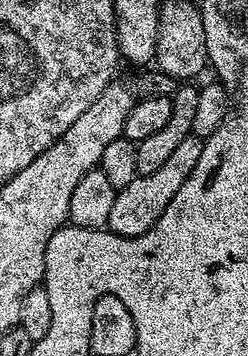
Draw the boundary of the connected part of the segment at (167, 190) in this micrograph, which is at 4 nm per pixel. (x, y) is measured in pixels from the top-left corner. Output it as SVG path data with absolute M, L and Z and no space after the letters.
M190 135L176 146L176 151L164 161L164 166L157 168L154 173L147 176L138 176L128 186L117 189L112 202L112 212L108 214L109 231L118 236L139 236L150 229L164 214L168 202L176 198L176 190L184 186L188 174L196 170L196 162L200 162L200 150L202 149L203 137Z

